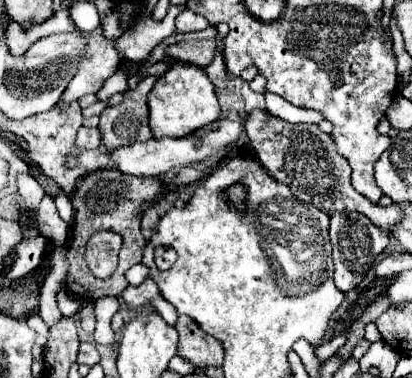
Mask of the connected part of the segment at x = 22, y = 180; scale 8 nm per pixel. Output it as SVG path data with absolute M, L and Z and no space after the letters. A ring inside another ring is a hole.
M21 174L17 178L17 186L19 186L19 194L23 196L23 200L27 204L27 210L37 210L41 198L45 196L43 188L39 186L39 182L29 174Z

